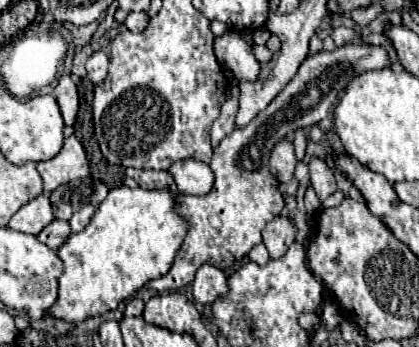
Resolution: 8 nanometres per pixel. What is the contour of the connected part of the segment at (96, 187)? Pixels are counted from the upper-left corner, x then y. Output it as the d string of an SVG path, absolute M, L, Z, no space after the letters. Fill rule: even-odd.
M93 177L87 179L75 179L71 183L65 183L63 187L57 187L51 191L49 199L53 205L55 219L71 219L79 207L85 205L101 205L101 201L107 197L109 187L103 181L95 181Z

